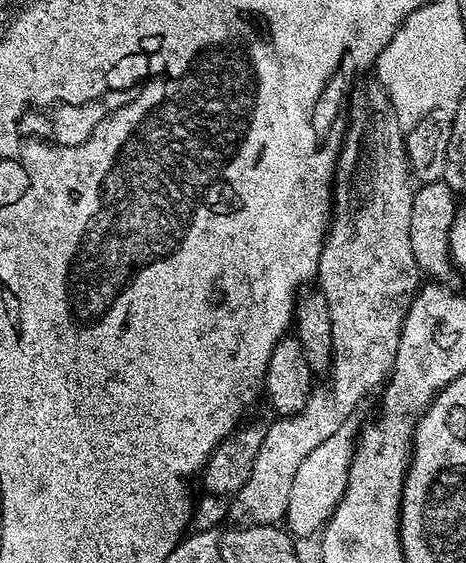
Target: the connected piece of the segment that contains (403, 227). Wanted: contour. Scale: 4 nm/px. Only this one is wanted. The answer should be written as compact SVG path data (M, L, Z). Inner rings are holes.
M360 84L347 96L345 141L337 156L333 210L316 275L316 279L321 280L319 290L327 298L327 306L331 310L333 366L327 373L329 388L314 387L303 410L294 416L274 419L274 424L265 428L265 437L259 446L259 454L255 454L247 482L243 482L240 490L228 501L228 519L242 528L284 521L287 501L291 498L291 485L295 483L295 474L303 458L307 458L315 446L327 442L327 438L331 438L331 434L335 434L335 430L339 430L339 426L354 415L353 411L372 388L380 389L384 385L393 371L405 312L419 287L419 269L410 243L411 202L415 184L409 171L409 156L405 153L405 132L380 84Z

